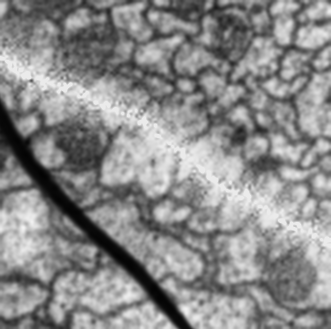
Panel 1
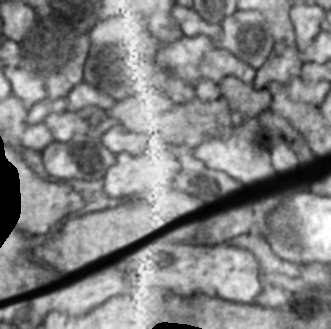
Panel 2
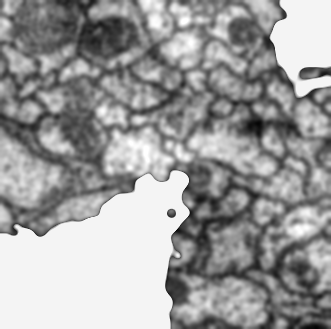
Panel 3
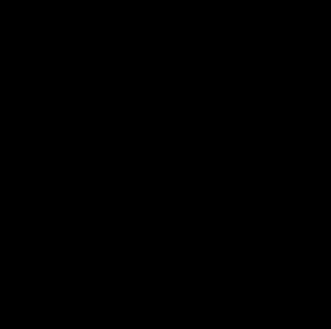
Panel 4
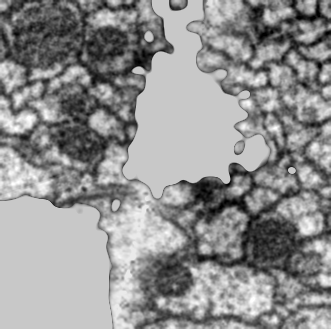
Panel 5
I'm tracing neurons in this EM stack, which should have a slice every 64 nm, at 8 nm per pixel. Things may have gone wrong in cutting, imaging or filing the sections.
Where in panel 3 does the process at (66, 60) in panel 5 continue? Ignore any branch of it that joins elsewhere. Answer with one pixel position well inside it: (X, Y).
(49, 29)

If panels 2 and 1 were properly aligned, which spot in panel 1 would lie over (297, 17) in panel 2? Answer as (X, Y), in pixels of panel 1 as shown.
(276, 13)

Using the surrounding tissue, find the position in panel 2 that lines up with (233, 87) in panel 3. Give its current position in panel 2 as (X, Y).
(241, 96)

